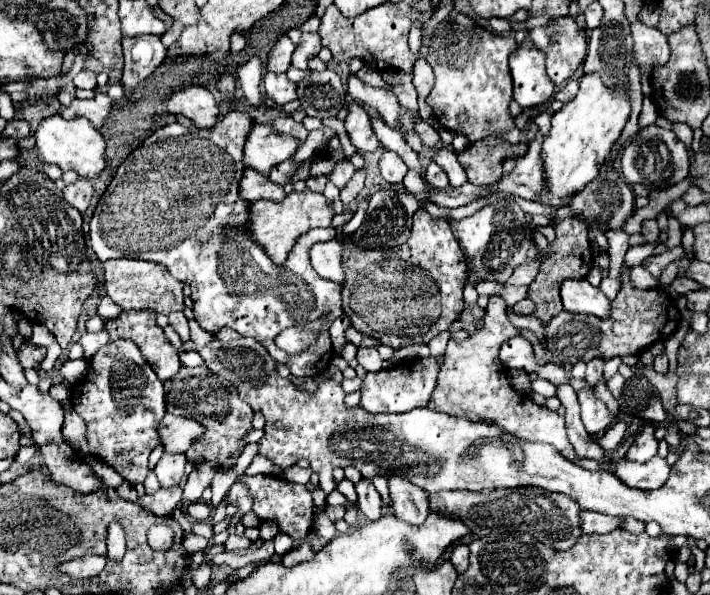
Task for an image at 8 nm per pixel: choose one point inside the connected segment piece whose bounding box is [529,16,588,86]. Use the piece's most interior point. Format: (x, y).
(564, 55)

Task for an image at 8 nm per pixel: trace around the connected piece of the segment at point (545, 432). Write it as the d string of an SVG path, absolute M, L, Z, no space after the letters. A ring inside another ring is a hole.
M492 296L484 314L484 328L468 334L468 338L462 342L454 342L454 340L448 342L448 348L444 354L446 360L440 368L438 386L434 388L434 394L430 396L428 408L436 412L446 412L450 416L464 416L470 420L486 420L486 422L498 424L506 432L510 432L514 438L552 444L570 462L582 464L588 470L602 470L596 462L578 460L566 436L564 416L558 416L552 410L534 404L530 396L524 396L510 386L508 372L504 370L498 358L498 350L504 340L514 338L518 334L520 330L506 316L504 300L498 296Z

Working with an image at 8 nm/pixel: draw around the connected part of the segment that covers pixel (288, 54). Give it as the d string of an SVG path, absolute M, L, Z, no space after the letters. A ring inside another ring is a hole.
M284 34L284 36L280 36L280 40L276 42L276 46L270 50L270 54L268 54L268 62L266 62L266 68L270 70L270 72L276 72L276 74L282 74L282 72L286 72L288 70L288 66L290 66L290 58L292 58L292 52L294 52L294 44L292 44L292 40Z

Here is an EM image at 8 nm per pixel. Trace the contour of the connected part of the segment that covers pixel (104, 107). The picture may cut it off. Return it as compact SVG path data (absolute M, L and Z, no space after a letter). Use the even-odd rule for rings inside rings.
M98 92L92 100L74 100L70 108L60 108L60 114L70 120L70 118L78 118L78 116L84 116L88 118L96 128L102 128L110 108L112 108L112 98L108 94L102 94Z

